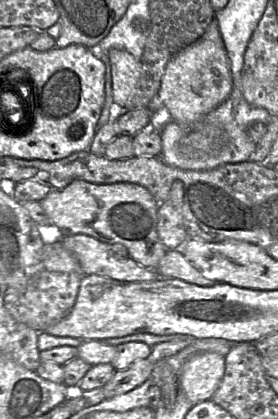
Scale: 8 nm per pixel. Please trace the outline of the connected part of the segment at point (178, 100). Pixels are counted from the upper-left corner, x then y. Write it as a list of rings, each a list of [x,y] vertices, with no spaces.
[[[216,18],[194,43],[181,49],[168,62],[158,96],[169,110],[172,121],[190,128],[224,102],[232,91],[230,63]]]

